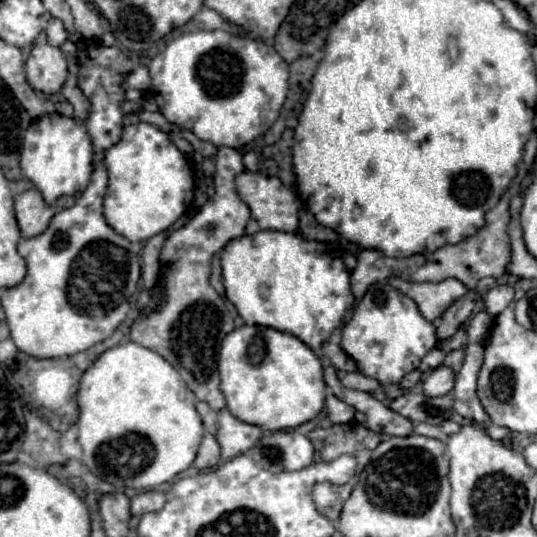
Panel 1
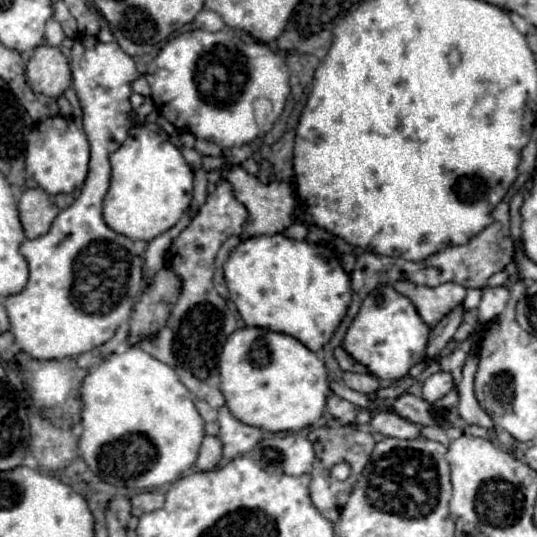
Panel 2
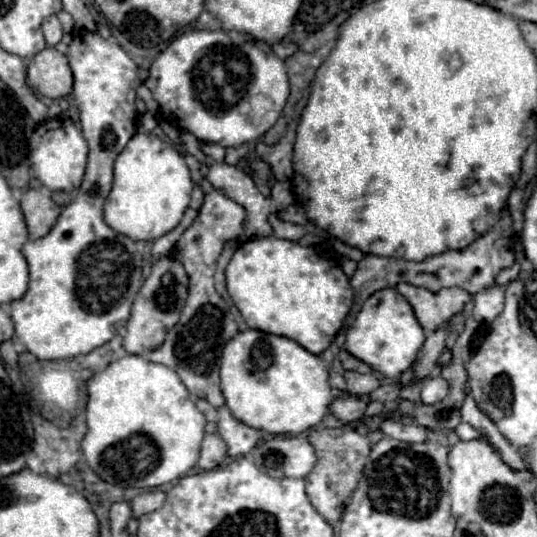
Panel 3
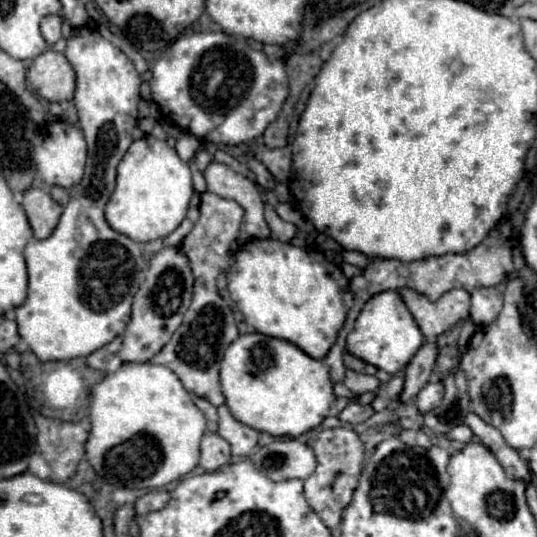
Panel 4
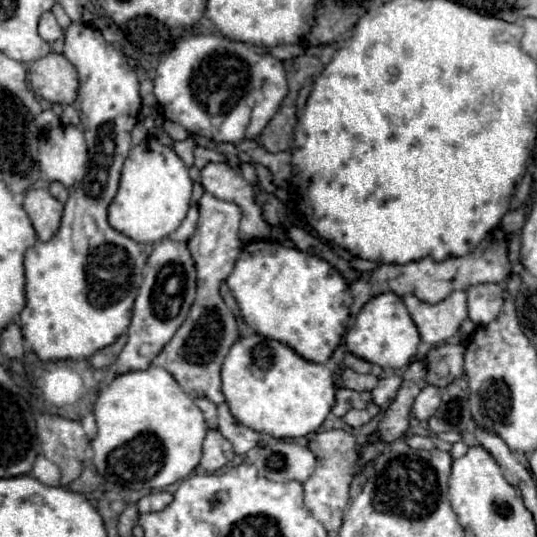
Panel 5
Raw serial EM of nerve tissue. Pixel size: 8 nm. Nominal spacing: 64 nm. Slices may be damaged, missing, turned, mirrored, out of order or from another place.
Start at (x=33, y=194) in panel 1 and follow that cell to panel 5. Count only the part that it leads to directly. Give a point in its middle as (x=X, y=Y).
(x=47, y=214)

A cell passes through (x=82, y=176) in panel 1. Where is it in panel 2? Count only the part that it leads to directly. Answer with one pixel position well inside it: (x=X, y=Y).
(x=58, y=153)

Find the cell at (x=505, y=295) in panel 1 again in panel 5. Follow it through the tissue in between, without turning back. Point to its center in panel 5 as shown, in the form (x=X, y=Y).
(x=485, y=301)

